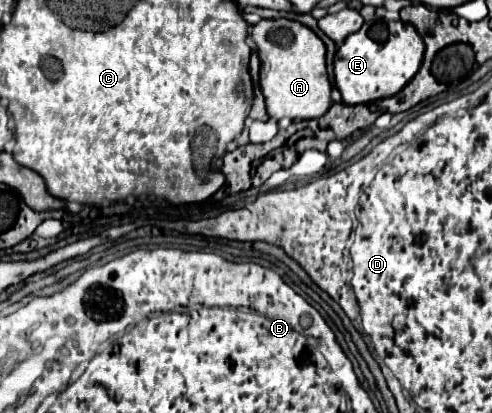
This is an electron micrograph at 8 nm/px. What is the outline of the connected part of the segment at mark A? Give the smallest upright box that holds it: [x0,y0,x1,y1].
[251,18,331,120]

